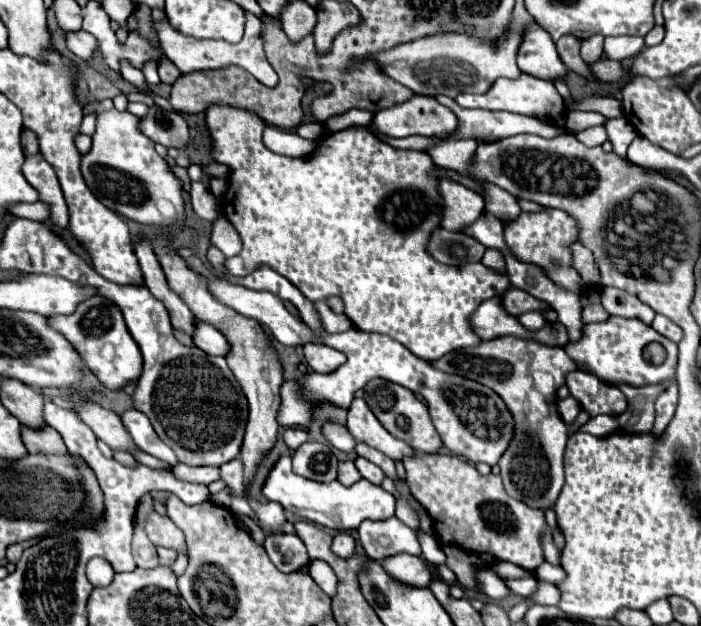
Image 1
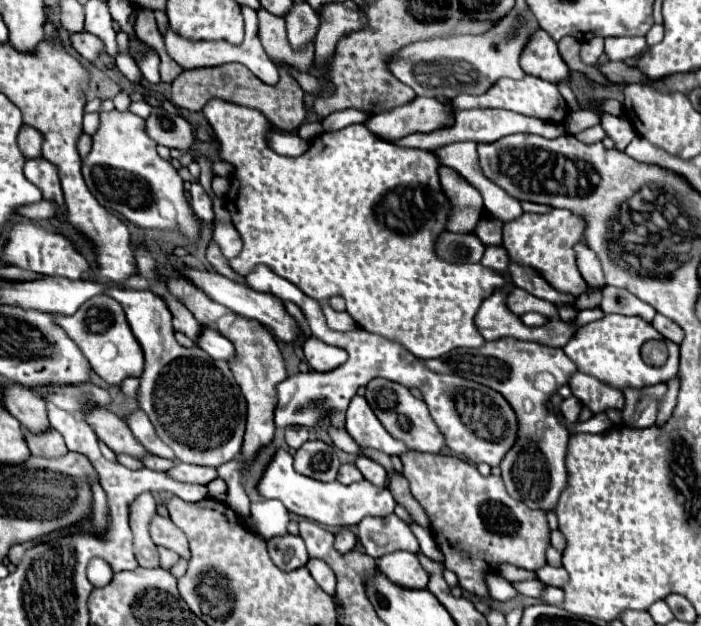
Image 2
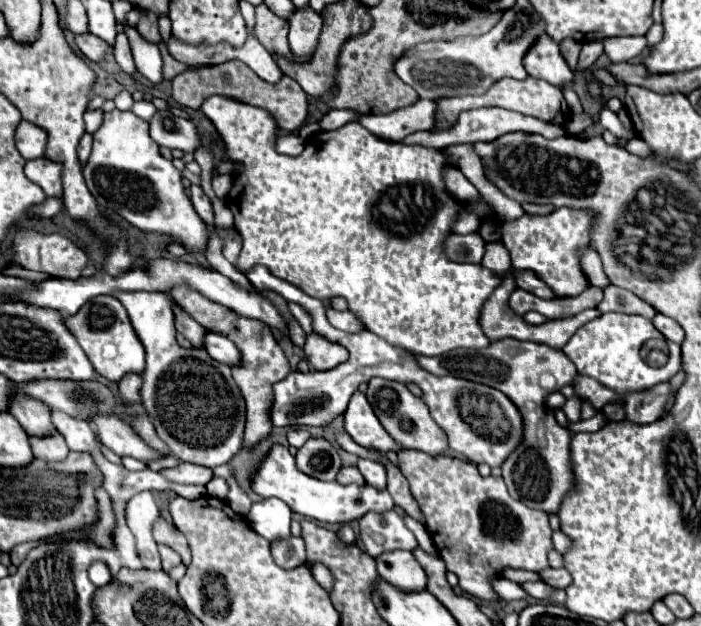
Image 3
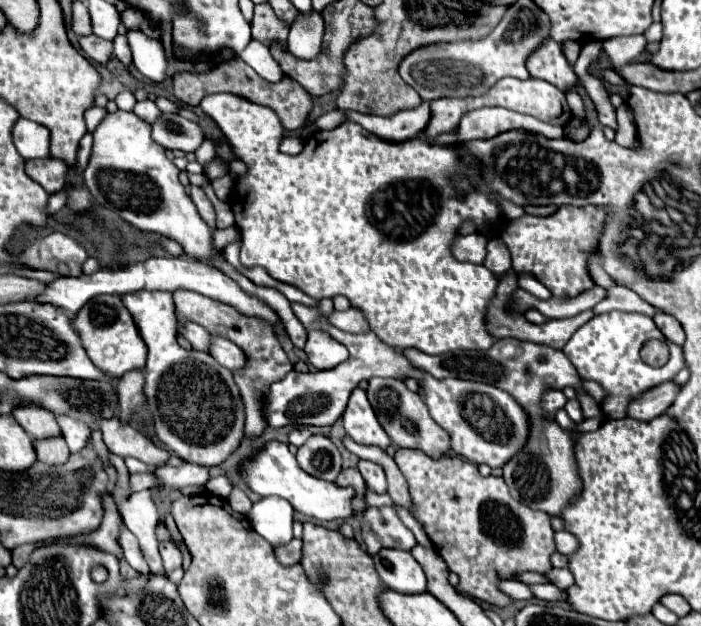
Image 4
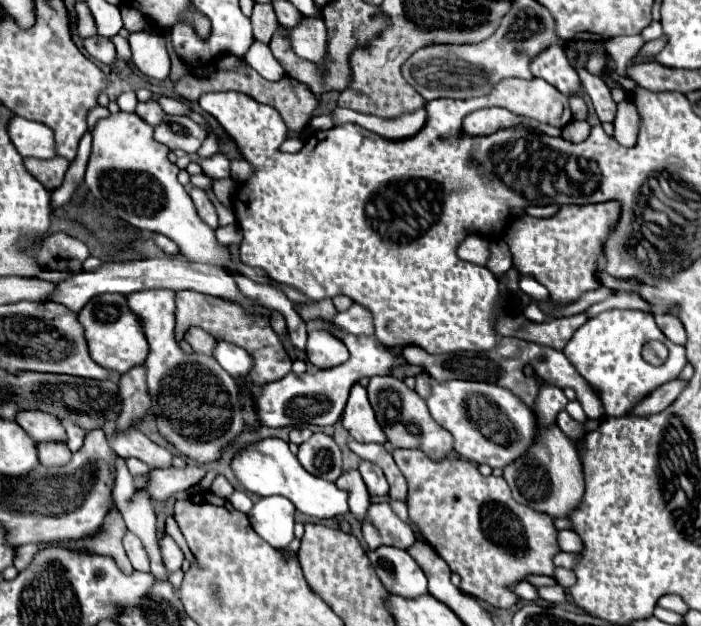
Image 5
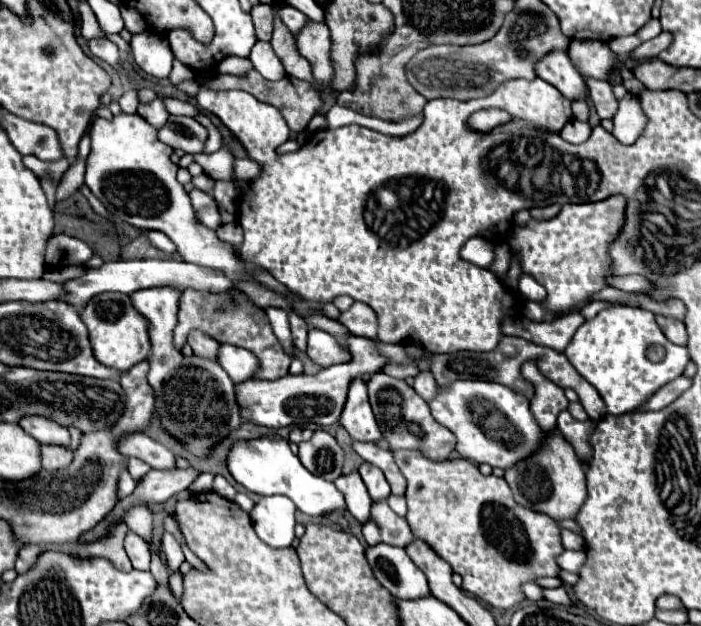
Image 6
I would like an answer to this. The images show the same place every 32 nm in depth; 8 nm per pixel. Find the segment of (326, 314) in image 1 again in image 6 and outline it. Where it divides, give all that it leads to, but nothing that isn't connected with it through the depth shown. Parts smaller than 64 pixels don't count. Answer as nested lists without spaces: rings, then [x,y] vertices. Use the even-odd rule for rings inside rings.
[[[354,302],[350,310],[342,312],[338,318],[354,336],[378,338],[378,316],[364,302]]]

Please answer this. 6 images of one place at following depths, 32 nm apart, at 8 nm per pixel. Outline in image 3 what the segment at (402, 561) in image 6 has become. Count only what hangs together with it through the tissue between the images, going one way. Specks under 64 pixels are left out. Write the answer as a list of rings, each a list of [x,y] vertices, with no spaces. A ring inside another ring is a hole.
[[[392,550],[376,558],[378,574],[384,582],[392,584],[402,592],[422,592],[426,590],[426,574],[416,562],[412,552]]]

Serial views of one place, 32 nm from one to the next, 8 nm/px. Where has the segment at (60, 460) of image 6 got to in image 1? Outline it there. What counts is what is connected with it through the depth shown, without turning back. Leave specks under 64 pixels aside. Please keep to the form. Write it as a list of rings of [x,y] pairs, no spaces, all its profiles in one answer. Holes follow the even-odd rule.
[[[44,426],[40,430],[32,430],[32,428],[22,428],[22,440],[28,448],[30,454],[66,454],[66,446],[62,442],[62,436],[50,428]]]

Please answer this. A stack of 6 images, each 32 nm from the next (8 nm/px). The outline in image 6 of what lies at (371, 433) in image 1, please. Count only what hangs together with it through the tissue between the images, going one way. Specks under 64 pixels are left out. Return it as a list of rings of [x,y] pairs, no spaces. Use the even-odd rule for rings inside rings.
[[[354,378],[354,382],[350,382],[350,390],[348,390],[346,406],[340,416],[340,424],[348,430],[348,434],[354,440],[376,442],[382,438],[376,418],[372,414],[370,402],[368,402],[366,382],[362,378]]]

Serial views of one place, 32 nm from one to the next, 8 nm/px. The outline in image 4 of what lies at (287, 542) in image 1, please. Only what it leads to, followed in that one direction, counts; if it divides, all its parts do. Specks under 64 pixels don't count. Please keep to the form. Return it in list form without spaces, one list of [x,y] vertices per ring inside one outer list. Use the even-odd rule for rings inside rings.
[[[294,538],[288,544],[278,546],[274,550],[278,556],[282,556],[282,560],[280,560],[282,564],[294,564],[294,562],[300,562],[300,548],[302,548],[302,540]]]

